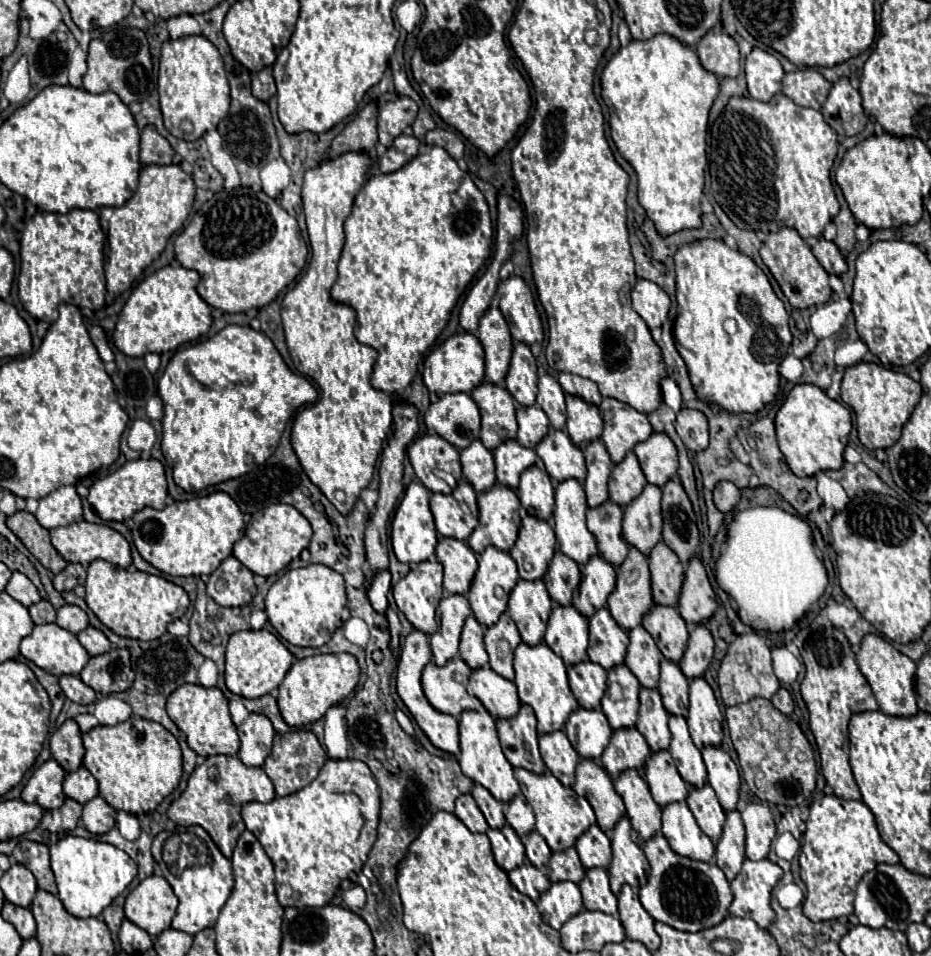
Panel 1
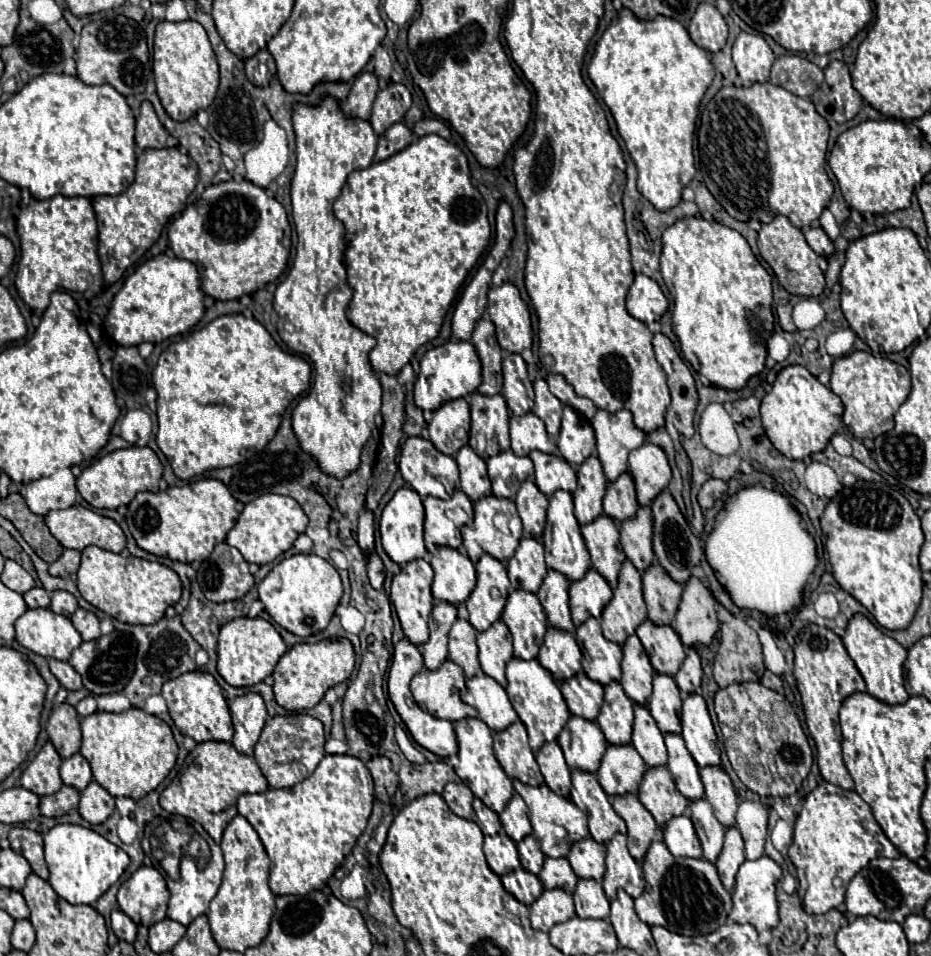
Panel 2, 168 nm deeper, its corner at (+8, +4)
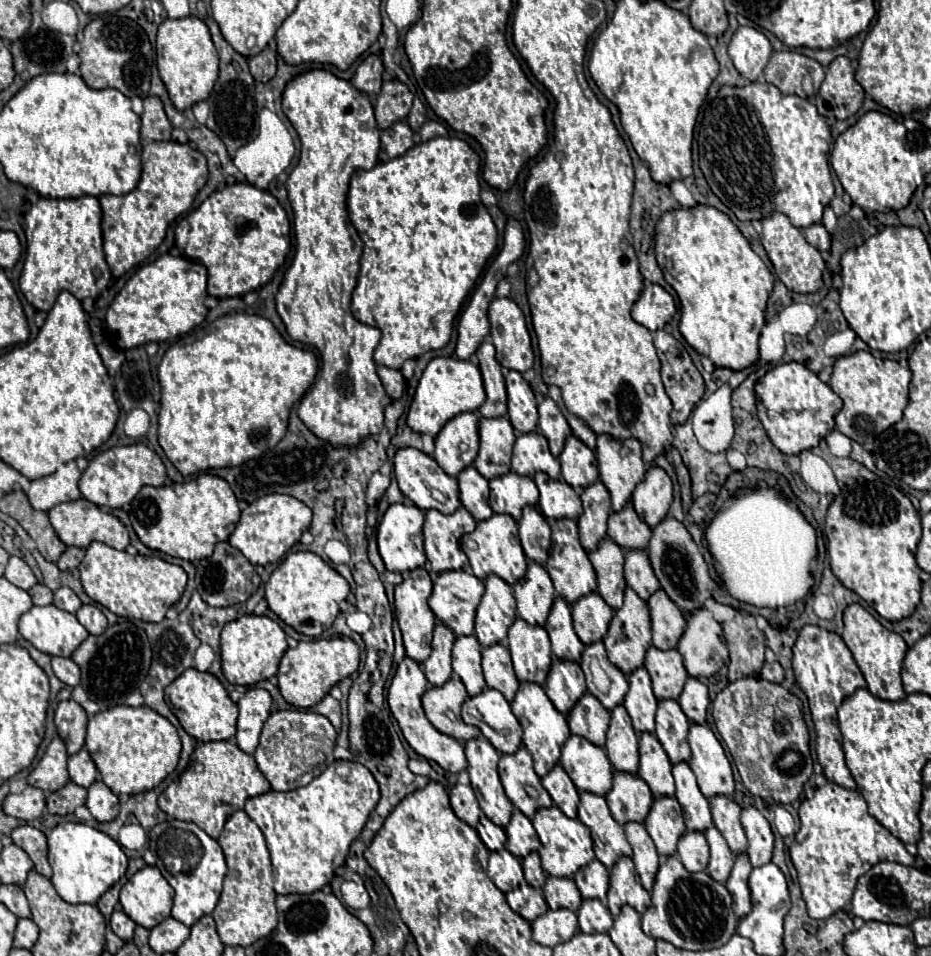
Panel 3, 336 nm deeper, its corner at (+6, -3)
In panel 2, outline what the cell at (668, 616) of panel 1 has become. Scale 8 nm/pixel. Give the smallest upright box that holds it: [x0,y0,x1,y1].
[635,620,685,676]

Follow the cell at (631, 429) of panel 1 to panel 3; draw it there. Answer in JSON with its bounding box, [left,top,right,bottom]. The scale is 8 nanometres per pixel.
[595,435,647,511]

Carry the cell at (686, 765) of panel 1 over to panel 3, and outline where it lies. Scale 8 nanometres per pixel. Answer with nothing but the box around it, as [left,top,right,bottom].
[673,763,713,831]

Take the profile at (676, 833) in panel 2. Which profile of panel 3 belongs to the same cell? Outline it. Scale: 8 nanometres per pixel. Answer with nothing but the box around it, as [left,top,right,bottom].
[677,831,709,873]

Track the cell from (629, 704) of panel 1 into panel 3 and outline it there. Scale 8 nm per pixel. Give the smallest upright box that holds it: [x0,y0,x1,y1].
[607,705,639,775]

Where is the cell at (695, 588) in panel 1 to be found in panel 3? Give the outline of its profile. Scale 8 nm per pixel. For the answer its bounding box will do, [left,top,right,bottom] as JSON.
[677,609,729,679]

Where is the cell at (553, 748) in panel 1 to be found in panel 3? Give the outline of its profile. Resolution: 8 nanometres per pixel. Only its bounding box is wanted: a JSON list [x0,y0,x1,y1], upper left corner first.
[541,765,579,819]

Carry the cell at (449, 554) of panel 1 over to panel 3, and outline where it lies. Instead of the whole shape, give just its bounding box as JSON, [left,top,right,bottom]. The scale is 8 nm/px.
[429,571,485,635]

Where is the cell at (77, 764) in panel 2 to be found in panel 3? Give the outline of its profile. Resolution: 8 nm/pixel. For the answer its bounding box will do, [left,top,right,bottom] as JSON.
[69,749,99,787]

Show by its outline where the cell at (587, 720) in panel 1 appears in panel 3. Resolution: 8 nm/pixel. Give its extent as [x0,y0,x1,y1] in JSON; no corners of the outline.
[559,735,613,795]

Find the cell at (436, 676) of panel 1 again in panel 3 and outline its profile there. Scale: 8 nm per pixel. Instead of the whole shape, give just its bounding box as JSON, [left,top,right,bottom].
[423,675,481,741]

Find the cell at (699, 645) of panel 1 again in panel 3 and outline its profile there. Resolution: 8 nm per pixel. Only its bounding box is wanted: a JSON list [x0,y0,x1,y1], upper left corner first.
[679,677,709,725]

